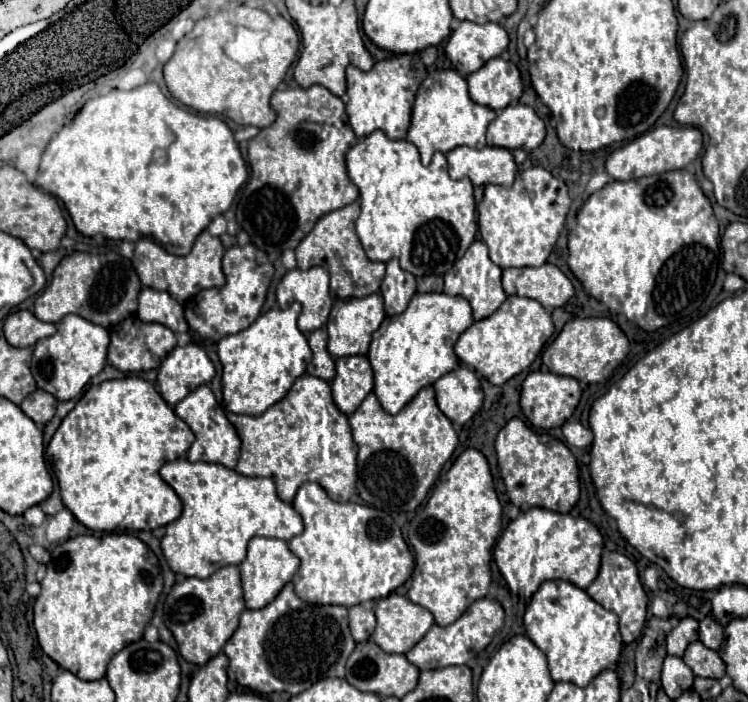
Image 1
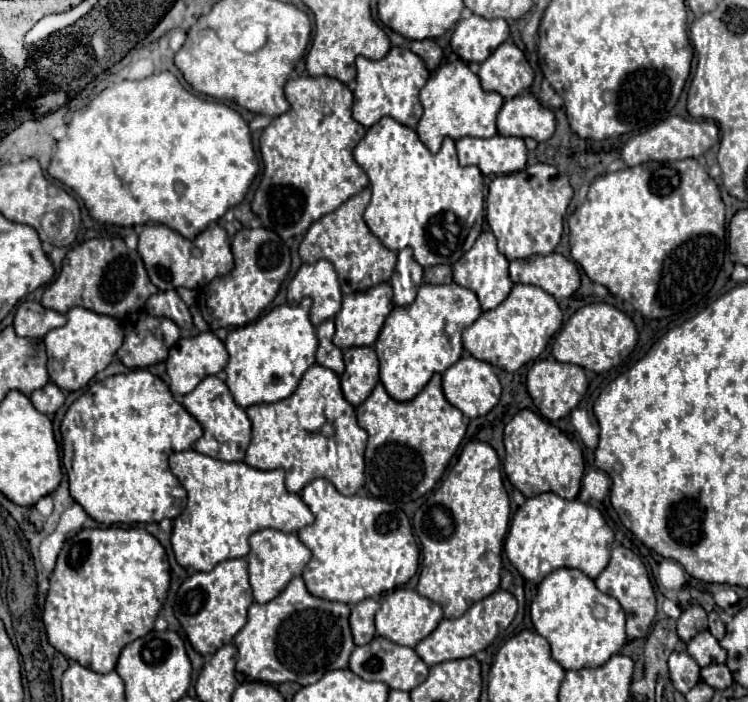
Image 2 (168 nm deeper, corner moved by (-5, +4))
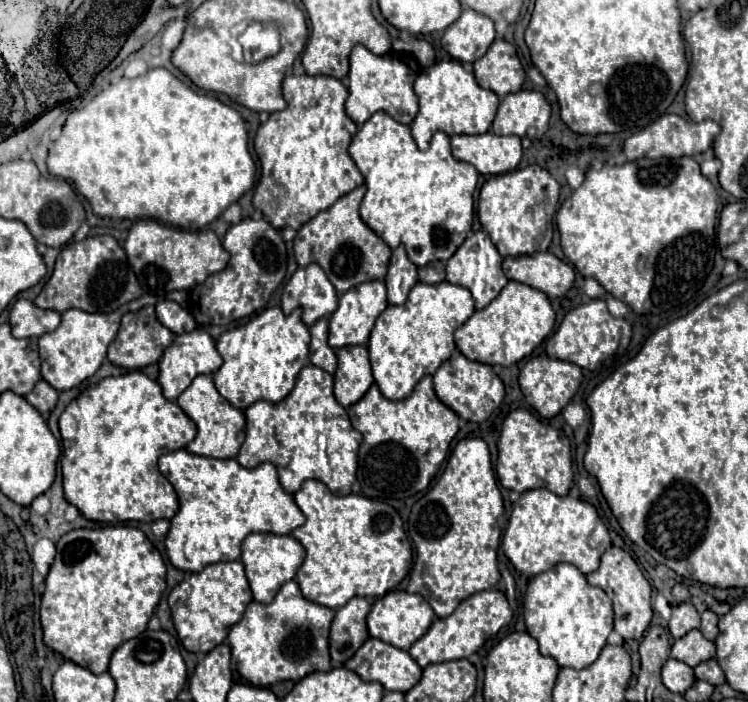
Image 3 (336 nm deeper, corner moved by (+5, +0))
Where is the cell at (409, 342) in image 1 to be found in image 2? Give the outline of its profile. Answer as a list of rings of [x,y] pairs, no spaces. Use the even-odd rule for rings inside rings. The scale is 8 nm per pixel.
[[[457,283],[421,285],[415,301],[407,307],[395,307],[379,333],[375,351],[381,363],[381,383],[395,401],[411,401],[435,373],[443,373],[463,355],[461,333],[475,319],[481,307],[477,295]]]

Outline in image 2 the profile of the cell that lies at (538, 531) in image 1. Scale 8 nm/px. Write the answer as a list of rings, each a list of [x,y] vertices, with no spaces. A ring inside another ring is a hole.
[[[541,493],[527,499],[515,513],[505,539],[505,555],[521,577],[533,583],[541,583],[545,575],[561,567],[579,569],[595,579],[609,563],[613,539],[611,527],[595,507],[577,499],[561,499],[555,493]]]

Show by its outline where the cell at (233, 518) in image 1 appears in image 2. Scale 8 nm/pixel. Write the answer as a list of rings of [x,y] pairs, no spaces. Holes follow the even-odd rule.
[[[187,449],[169,457],[173,475],[187,491],[187,507],[173,523],[171,545],[181,567],[211,571],[217,563],[245,557],[249,537],[261,529],[297,533],[313,523],[313,513],[303,499],[285,489],[285,471],[259,471],[243,461],[227,463]]]

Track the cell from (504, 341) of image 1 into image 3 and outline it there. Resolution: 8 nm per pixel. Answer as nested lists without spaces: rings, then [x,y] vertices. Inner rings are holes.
[[[509,281],[487,307],[477,309],[455,331],[455,345],[471,361],[507,367],[527,357],[553,331],[553,325],[555,311],[549,297],[535,287]]]

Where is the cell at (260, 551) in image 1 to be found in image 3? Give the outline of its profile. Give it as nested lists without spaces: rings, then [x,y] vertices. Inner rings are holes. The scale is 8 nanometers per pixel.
[[[251,533],[243,539],[241,545],[241,561],[245,565],[245,573],[253,591],[253,599],[259,603],[271,603],[277,595],[279,587],[291,581],[305,559],[303,545],[291,535],[273,535],[273,533]]]

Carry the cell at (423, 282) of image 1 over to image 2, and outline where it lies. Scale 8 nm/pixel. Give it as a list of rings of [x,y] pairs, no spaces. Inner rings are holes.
[[[435,265],[425,269],[425,283],[433,283],[433,285],[443,285],[443,283],[451,283],[451,267],[449,265]]]

